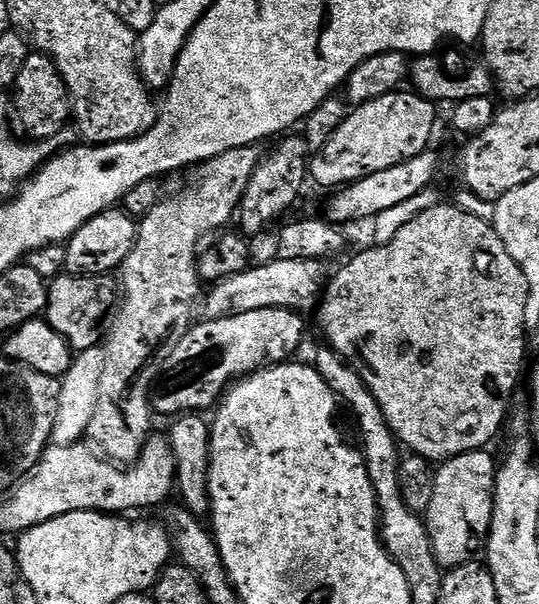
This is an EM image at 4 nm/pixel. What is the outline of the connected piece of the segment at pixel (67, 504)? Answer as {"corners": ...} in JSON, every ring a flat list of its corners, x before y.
{"corners":[[150,436,140,457,126,467,97,456,87,444,53,443,45,448,37,468,21,480,21,532,72,511,133,513,129,511,155,506,157,491,165,499,175,489,177,463,166,436]]}

